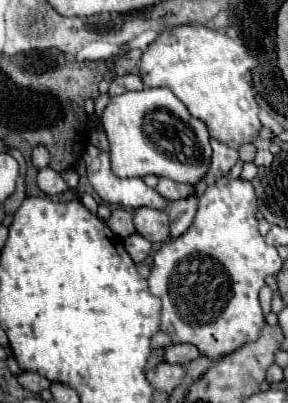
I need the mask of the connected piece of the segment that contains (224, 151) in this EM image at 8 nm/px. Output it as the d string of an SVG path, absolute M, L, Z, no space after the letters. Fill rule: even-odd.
M211 140L211 146L213 146L213 158L211 158L211 168L209 168L207 176L205 176L207 184L215 184L239 160L237 150L229 148L229 146L225 146L225 144L217 142L217 140Z

